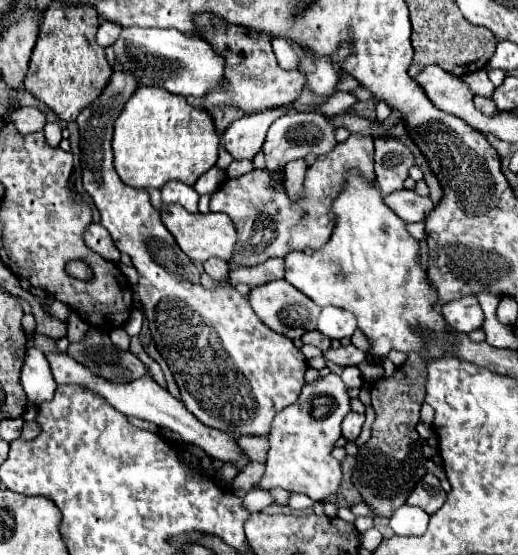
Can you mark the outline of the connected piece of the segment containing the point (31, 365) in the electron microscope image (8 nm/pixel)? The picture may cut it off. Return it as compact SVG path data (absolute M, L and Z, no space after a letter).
M28 349L26 359L20 371L20 383L28 397L28 403L40 405L50 401L56 391L56 381L50 373L50 365L46 357L38 349Z

